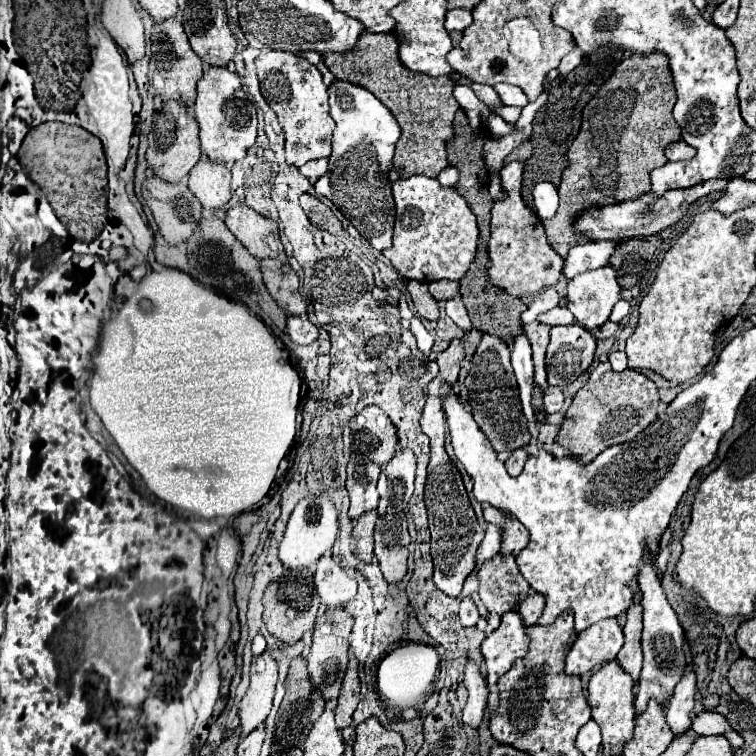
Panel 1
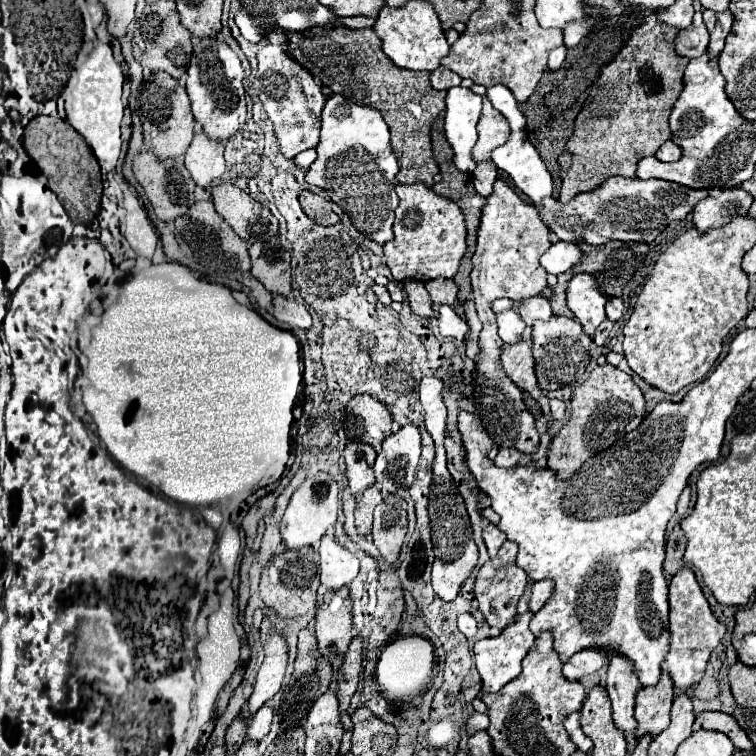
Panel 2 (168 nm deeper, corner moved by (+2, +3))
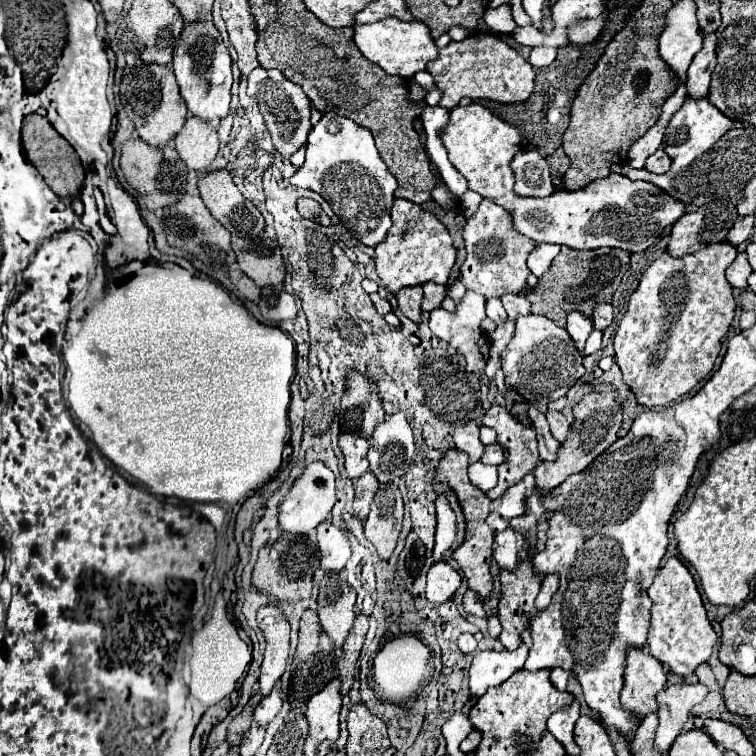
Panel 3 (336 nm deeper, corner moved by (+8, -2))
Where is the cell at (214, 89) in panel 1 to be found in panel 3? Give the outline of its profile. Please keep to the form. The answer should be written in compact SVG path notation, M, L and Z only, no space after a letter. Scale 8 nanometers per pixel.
M212 21L186 25L180 43L174 47L174 75L180 85L180 95L188 111L204 121L218 123L230 113L232 87L232 57L222 43L222 37Z

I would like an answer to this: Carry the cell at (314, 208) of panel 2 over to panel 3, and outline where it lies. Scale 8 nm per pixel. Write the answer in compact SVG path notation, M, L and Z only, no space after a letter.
M302 197L302 199L298 201L298 211L300 211L300 215L302 215L304 219L316 221L316 223L320 223L320 225L324 225L324 227L332 225L330 217L328 217L328 215L322 211L320 203L316 203L316 201L312 201L312 199L306 199L306 197Z

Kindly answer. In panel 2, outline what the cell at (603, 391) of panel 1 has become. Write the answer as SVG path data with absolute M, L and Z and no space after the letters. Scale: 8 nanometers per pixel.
M596 366L590 376L578 384L572 392L572 414L568 422L554 434L548 448L548 468L554 470L556 478L570 478L588 458L612 446L618 438L638 428L644 418L644 396L634 380L618 370L616 366Z

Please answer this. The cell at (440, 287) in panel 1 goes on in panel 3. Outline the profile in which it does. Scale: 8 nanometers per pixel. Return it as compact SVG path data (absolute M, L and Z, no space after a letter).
M424 283L424 301L422 301L422 311L430 313L438 309L446 297L446 287L438 283Z

